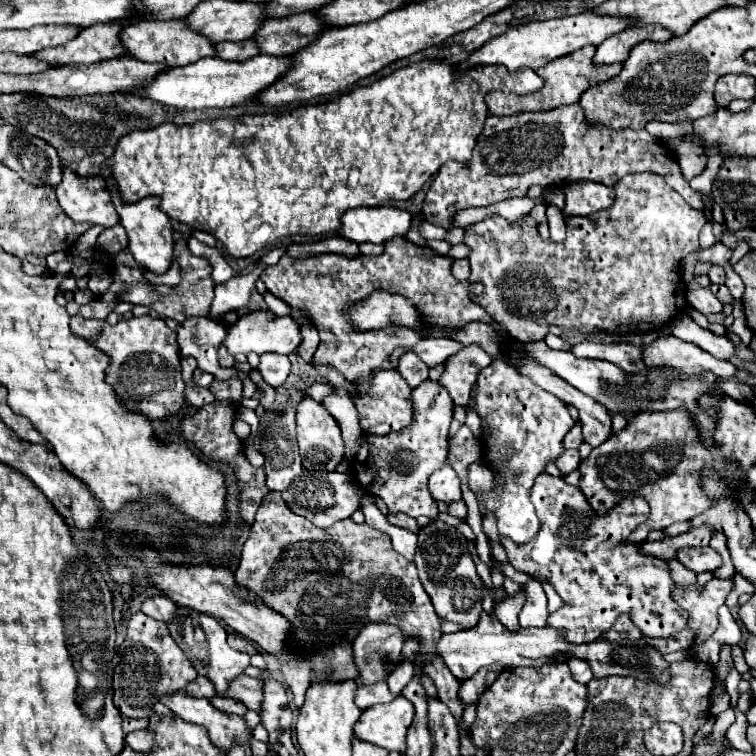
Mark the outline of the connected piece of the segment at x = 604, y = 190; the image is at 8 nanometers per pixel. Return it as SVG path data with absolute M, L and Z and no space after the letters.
M572 182L564 188L566 204L562 214L570 216L588 216L602 208L608 208L614 202L614 190L596 182Z

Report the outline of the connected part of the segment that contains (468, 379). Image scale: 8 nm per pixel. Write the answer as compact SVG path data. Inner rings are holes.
M466 346L458 354L446 360L446 370L440 378L442 386L446 386L450 398L454 404L466 406L470 400L470 388L478 380L478 374L482 368L486 368L492 362L480 346Z

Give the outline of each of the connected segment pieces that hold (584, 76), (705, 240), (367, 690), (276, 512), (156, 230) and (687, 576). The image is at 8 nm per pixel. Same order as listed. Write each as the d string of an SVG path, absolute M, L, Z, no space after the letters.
M584 46L564 58L556 58L552 62L548 62L548 66L542 66L538 72L538 76L544 78L544 86L538 92L532 94L506 94L506 92L490 92L486 96L486 104L488 104L488 112L494 116L512 116L516 112L536 112L536 110L554 110L562 104L574 104L580 100L582 92L586 92L590 86L610 80L614 78L620 70L622 64L610 64L610 66L596 66L592 64L592 56L594 56L594 46Z
M706 210L706 224L704 224L702 232L700 232L700 248L712 246L712 244L716 242L716 238L714 238L714 232L712 232L712 228L714 228L714 220L712 220L710 212Z
M384 680L378 684L372 684L372 686L358 686L358 692L356 692L356 704L360 706L360 710L374 706L378 702L392 702L394 698L396 696L392 692L388 692L388 686Z
M268 492L256 512L234 576L238 586L244 586L260 602L268 602L268 608L284 614L292 622L294 630L288 634L288 648L296 652L298 666L282 666L282 674L298 708L310 686L310 650L334 646L344 640L354 642L356 634L368 622L392 622L406 634L406 640L418 638L420 656L430 658L422 672L432 678L438 688L438 698L450 708L454 718L458 722L462 720L462 704L458 700L460 684L448 666L444 666L440 654L436 654L436 642L442 636L438 616L432 610L428 594L424 594L424 586L420 586L420 578L416 578L414 562L394 552L390 536L372 530L368 524L356 524L352 518L320 530L306 518L296 516L280 492Z
M112 194L112 202L120 216L120 224L126 228L126 234L130 240L128 250L132 252L134 260L158 276L166 274L166 270L170 268L172 256L174 256L174 228L172 228L170 218L160 210L160 198L148 196L140 202L126 204L120 200L118 194Z
M666 560L666 562L670 566L670 576L672 576L672 580L676 584L692 584L692 582L696 582L696 574L686 570L680 562L676 562L676 560Z

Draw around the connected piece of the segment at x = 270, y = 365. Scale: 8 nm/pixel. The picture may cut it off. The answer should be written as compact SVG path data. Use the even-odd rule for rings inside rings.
M264 354L264 356L260 356L258 370L260 370L264 382L278 388L286 382L286 378L290 374L290 360L284 354Z

